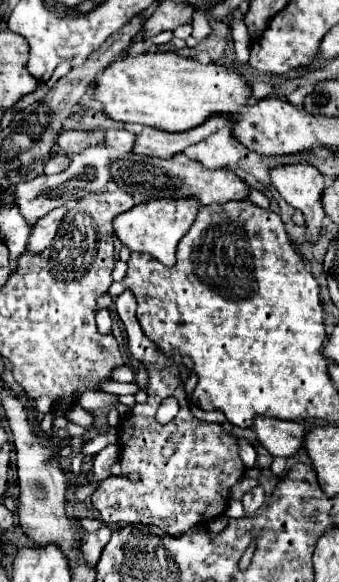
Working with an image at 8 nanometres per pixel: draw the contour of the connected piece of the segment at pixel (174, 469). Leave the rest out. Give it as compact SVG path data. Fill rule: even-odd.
M123 291L117 299L115 299L115 309L119 319L125 325L127 331L127 339L129 339L129 349L133 351L135 357L139 357L139 361L143 363L145 371L149 373L149 383L147 383L147 401L143 405L135 405L129 413L129 417L123 417L119 427L117 427L117 441L119 441L119 463L123 469L121 477L109 477L105 481L99 483L99 487L95 489L95 493L91 495L93 507L101 513L101 521L105 523L147 523L147 525L157 525L161 531L165 531L167 535L179 537L181 533L193 529L197 523L207 523L215 517L219 517L225 511L225 505L229 501L229 489L245 475L245 465L239 459L239 447L235 443L235 439L231 435L227 435L223 431L221 425L217 423L203 423L197 421L191 411L189 411L189 403L187 403L187 393L183 389L183 383L179 379L181 371L179 365L165 357L163 353L157 353L157 345L153 347L151 341L145 337L145 333L139 327L139 321L135 317L135 297L131 291ZM165 397L175 397L179 401L179 413L173 421L169 421L167 425L161 425L155 419L155 411L159 407L159 403ZM127 471L139 471L141 473L141 481L131 483L125 473Z

